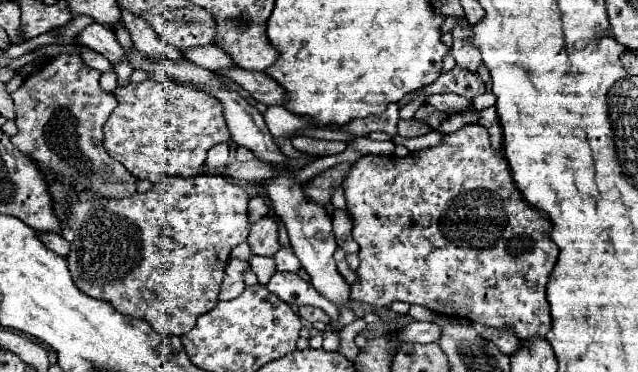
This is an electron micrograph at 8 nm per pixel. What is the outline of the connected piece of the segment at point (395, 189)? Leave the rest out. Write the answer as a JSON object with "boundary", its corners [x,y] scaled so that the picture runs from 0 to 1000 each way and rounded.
{"boundary":[[[732,333],[723,349],[694,366],[688,392],[672,398],[672,403],[644,409],[635,425],[625,425],[616,414],[613,419],[575,414],[550,446],[550,462],[544,468],[544,478],[538,489],[538,511],[541,511],[541,532],[544,532],[544,570],[553,597],[550,629],[553,629],[553,645],[560,645],[560,656],[566,661],[566,672],[563,672],[566,710],[560,720],[560,758],[553,758],[553,769],[550,769],[553,806],[575,812],[585,823],[610,823],[616,812],[660,817],[679,839],[688,839],[691,849],[713,849],[713,855],[751,866],[751,871],[760,871],[760,876],[770,876],[779,887],[798,887],[813,909],[817,925],[826,925],[829,909],[835,909],[835,903],[854,903],[861,892],[864,844],[861,844],[861,812],[854,801],[854,769],[861,758],[861,742],[864,742],[873,688],[876,688],[873,656],[867,656],[867,645],[857,629],[857,624],[864,624],[867,602],[857,581],[851,581],[848,565],[839,565],[835,554],[829,554],[823,543],[823,532],[817,527],[817,516],[810,511],[810,500],[804,489],[804,473],[801,473],[801,457],[798,457],[798,441],[795,441],[788,409],[773,403],[766,355],[760,355],[757,339]]]}

